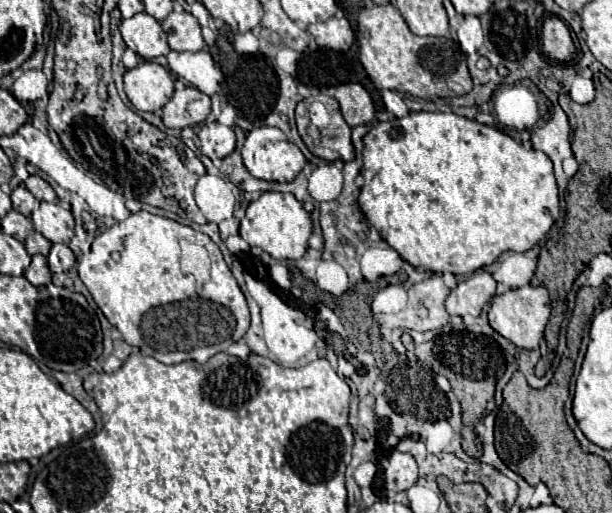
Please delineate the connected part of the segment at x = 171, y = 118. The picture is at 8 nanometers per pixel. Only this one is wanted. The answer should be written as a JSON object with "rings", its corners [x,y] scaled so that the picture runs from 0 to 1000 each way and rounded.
{"rings":[[[315,168],[286,175],[279,195],[266,207],[263,230],[273,250],[306,250],[332,238],[345,218],[345,195],[338,183]]]}

